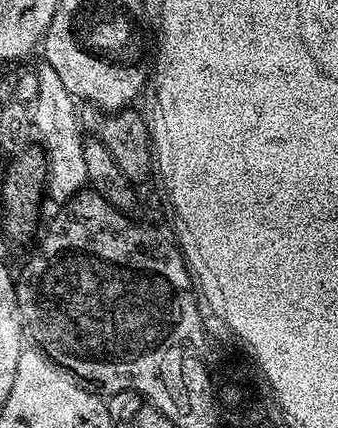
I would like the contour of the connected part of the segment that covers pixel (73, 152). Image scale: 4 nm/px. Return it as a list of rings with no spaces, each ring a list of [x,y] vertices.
[[[41,63],[39,67],[35,69],[38,90],[34,103],[34,128],[39,139],[41,136],[45,140],[42,155],[46,161],[46,192],[59,202],[67,202],[77,192],[85,191],[88,184],[85,137],[80,127],[78,101],[70,94],[70,90],[66,90],[66,86],[62,86],[54,66]]]

